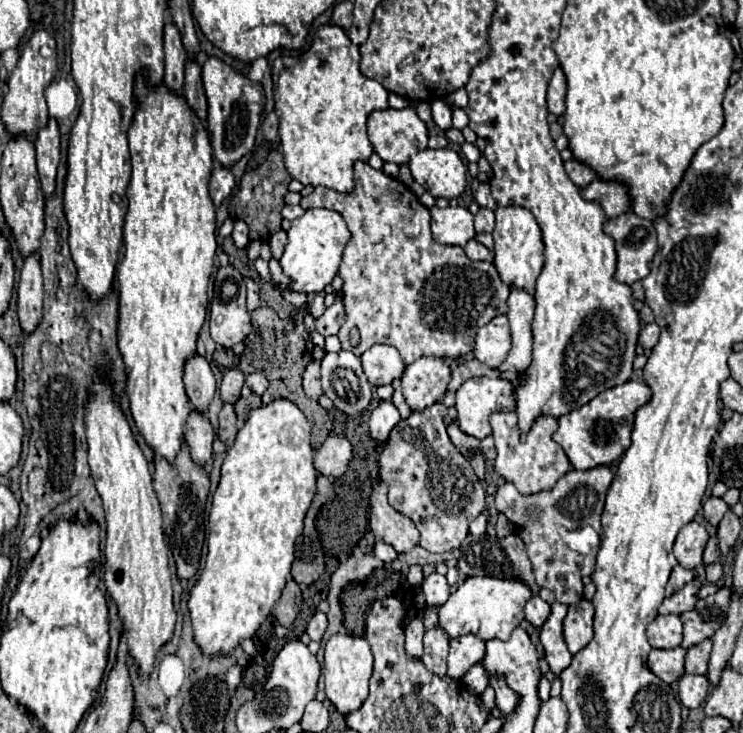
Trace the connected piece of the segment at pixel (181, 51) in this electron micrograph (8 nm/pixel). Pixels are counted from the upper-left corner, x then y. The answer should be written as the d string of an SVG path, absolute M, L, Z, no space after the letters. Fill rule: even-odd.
M173 21L165 25L165 83L175 91L183 93L183 65L187 61L187 51L181 43L179 29Z

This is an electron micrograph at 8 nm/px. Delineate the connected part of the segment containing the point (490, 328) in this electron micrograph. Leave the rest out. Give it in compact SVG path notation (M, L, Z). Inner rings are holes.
M497 315L495 319L491 319L477 331L475 339L475 359L479 359L487 367L499 367L511 351L511 333L507 317Z

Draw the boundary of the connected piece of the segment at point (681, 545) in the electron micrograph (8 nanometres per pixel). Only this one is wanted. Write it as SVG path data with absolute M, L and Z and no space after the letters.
M697 521L687 523L675 541L675 557L685 569L697 569L703 565L703 549L707 545L709 533Z

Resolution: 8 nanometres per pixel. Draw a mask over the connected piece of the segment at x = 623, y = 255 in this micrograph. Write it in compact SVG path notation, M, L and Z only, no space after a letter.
M627 211L627 213L607 221L605 233L615 241L615 251L617 251L615 279L619 283L627 283L627 285L645 279L651 271L651 261L653 261L653 255L657 251L657 233L655 233L653 223L637 217L633 211Z

